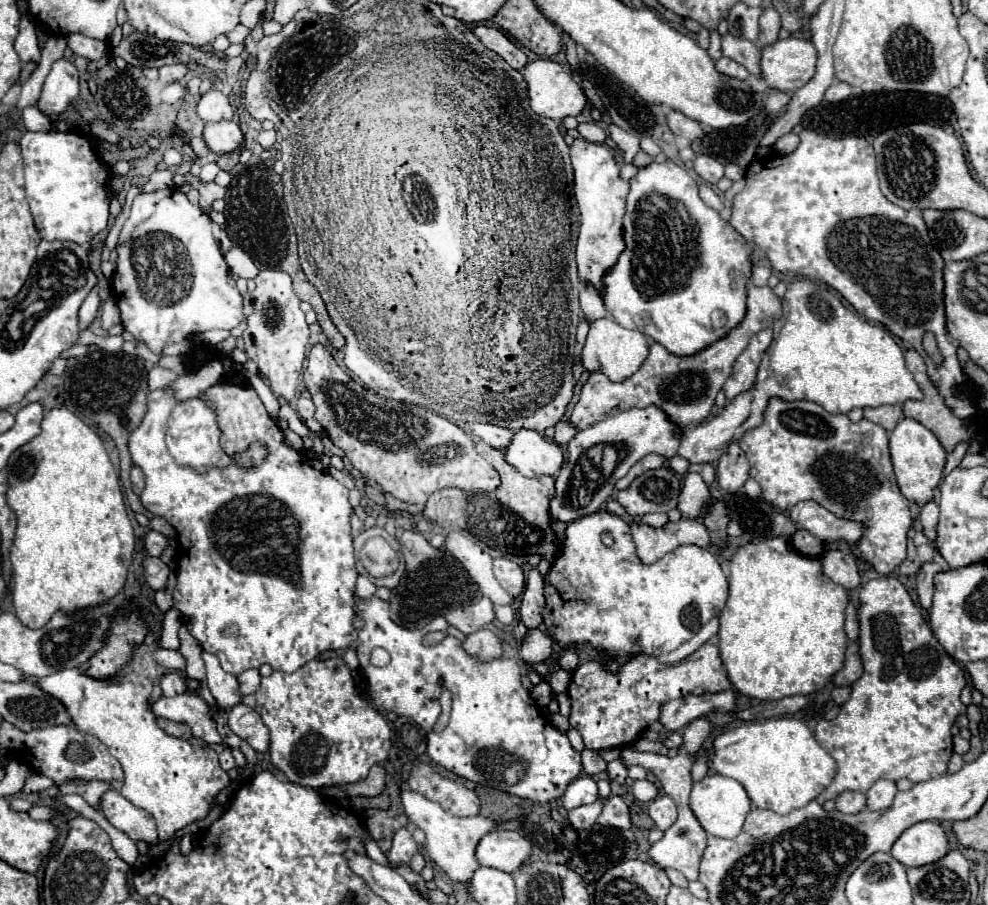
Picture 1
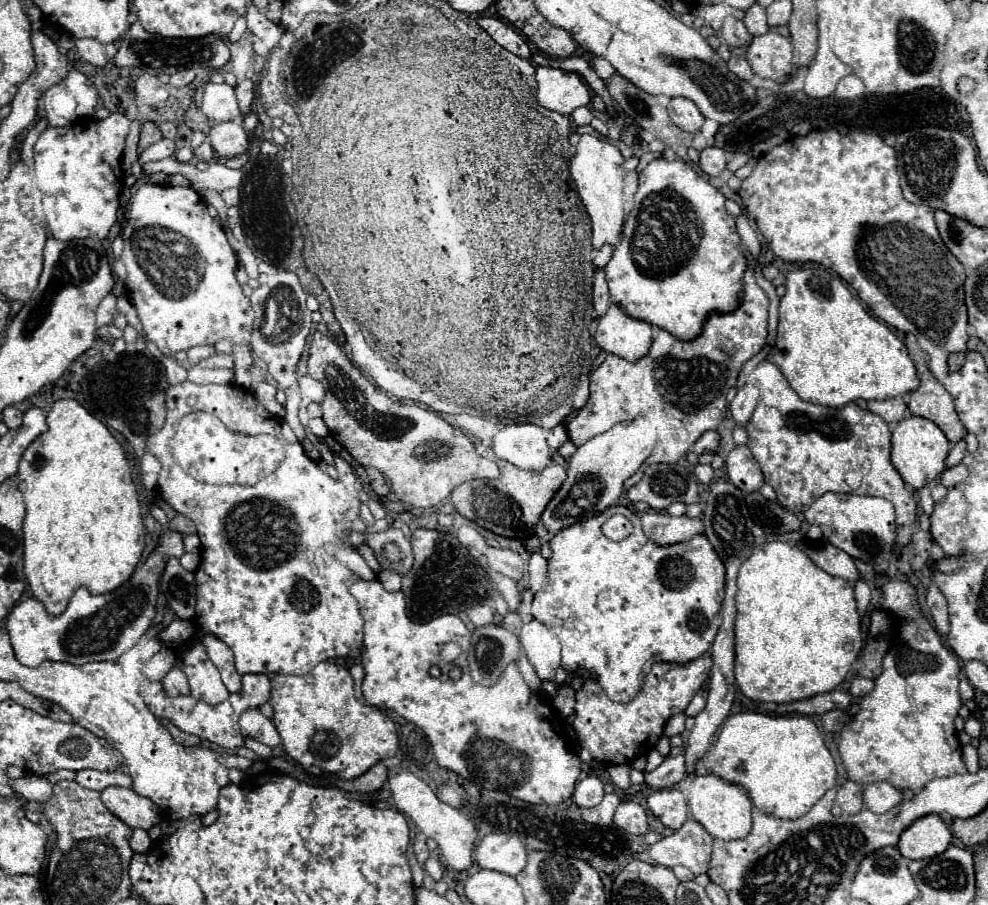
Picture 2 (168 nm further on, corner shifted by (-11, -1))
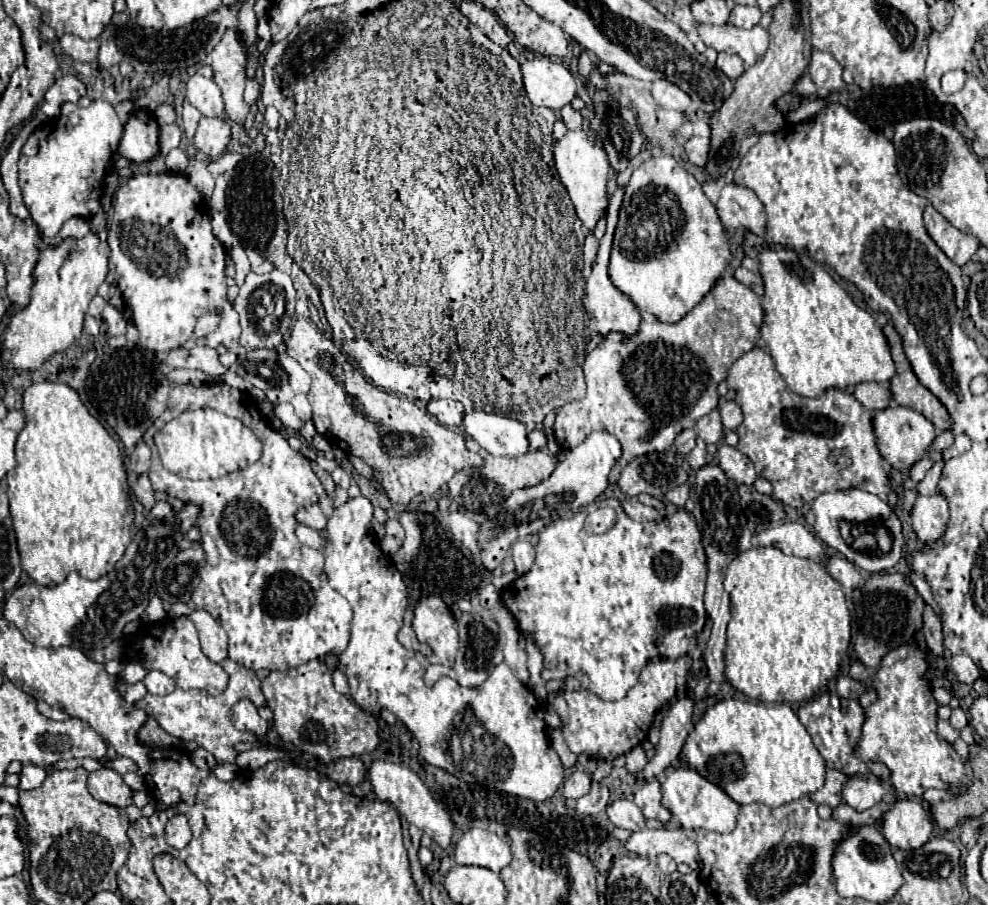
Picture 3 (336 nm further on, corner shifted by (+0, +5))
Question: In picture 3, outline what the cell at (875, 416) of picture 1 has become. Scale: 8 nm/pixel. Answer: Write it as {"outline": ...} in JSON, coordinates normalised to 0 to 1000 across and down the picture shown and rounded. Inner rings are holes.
{"outline":[[[869,423],[865,428],[865,439],[884,456],[890,456],[902,448],[900,423]]]}

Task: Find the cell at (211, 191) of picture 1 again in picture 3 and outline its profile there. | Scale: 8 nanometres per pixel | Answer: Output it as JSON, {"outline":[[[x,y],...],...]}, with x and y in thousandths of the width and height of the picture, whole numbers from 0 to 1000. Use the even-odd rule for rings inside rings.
{"outline":[[[226,194],[219,198],[218,208],[212,220],[211,227],[216,234],[223,234],[230,231],[230,217],[229,210],[231,209],[233,201]]]}

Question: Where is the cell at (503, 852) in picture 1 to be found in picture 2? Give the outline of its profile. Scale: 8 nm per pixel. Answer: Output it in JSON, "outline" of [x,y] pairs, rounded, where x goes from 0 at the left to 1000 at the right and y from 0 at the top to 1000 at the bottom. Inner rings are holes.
{"outline":[[[496,920],[482,936],[482,951],[490,960],[500,960],[522,969],[532,956],[534,940],[522,923]]]}

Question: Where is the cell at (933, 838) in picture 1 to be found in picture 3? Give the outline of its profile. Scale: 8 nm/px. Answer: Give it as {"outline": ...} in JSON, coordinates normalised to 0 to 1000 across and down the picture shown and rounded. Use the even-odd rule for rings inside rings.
{"outline":[[[910,883],[902,896],[894,901],[894,914],[892,914],[894,925],[900,929],[904,938],[930,938],[936,934],[936,929],[942,927],[944,923],[944,907],[940,898],[934,894],[932,887],[920,885],[920,883]]]}

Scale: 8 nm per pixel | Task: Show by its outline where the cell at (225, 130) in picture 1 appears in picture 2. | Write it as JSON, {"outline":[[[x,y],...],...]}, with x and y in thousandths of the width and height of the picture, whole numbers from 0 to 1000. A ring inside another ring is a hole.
{"outline":[[[229,134],[229,136],[219,136],[213,143],[213,156],[217,167],[231,176],[231,173],[239,173],[251,167],[253,160],[253,151],[247,145],[243,134]]]}

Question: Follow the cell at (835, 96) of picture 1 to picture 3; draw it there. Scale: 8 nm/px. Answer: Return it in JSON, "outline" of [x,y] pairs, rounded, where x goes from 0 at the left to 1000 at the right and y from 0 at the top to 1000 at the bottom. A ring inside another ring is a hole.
{"outline":[[[823,56],[821,70],[819,70],[819,83],[831,105],[851,101],[857,96],[851,81],[853,81],[853,74],[845,67],[843,61],[833,56]]]}

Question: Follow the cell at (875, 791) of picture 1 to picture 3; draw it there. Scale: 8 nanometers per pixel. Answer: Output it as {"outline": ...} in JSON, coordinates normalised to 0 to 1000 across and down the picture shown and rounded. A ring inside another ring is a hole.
{"outline":[[[861,859],[853,870],[853,885],[865,896],[882,894],[898,878],[898,870],[890,861]]]}

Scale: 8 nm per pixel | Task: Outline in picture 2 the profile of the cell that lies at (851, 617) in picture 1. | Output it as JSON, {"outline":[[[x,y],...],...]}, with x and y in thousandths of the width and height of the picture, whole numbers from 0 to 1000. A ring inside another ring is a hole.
{"outline":[[[866,642],[864,644],[864,655],[866,655],[866,666],[868,666],[868,675],[870,680],[874,680],[879,675],[879,669],[881,669],[881,649],[877,642]]]}

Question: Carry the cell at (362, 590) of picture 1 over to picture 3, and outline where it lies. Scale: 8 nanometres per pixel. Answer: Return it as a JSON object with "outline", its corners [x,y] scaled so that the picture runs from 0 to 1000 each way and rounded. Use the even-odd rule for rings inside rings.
{"outline":[[[305,580],[301,585],[301,593],[303,593],[305,600],[309,600],[309,602],[313,602],[317,607],[323,607],[323,609],[327,609],[329,602],[331,602],[331,598],[329,598],[329,593],[325,589],[321,589],[321,587],[317,587],[317,585],[309,582],[309,580]]]}

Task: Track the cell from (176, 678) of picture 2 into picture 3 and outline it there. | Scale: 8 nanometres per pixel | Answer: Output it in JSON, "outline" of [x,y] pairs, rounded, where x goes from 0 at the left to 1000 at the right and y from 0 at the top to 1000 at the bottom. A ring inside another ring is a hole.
{"outline":[[[151,741],[145,755],[153,768],[169,768],[177,761],[177,752],[163,741]]]}

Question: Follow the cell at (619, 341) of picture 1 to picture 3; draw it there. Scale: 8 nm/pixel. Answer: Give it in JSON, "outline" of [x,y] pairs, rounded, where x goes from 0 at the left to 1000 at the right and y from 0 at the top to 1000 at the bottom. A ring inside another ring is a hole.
{"outline":[[[624,207],[624,211],[618,215],[616,220],[616,229],[614,229],[614,255],[606,269],[606,280],[604,280],[604,288],[600,293],[600,299],[594,308],[594,326],[592,326],[592,344],[594,344],[594,350],[596,350],[596,364],[606,368],[608,372],[614,372],[616,368],[629,368],[633,372],[641,372],[641,368],[645,368],[647,364],[647,355],[649,355],[649,348],[645,344],[645,339],[624,319],[620,317],[616,304],[614,304],[614,293],[616,293],[616,280],[618,280],[618,271],[620,271],[620,255],[622,255],[622,249],[624,249],[624,242],[627,242],[627,231],[629,231],[629,222],[631,222],[631,209]]]}

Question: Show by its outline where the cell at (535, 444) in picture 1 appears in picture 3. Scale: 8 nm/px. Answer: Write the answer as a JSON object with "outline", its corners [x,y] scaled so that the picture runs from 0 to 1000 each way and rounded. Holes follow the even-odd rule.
{"outline":[[[473,454],[469,461],[469,476],[499,503],[527,505],[535,498],[533,472],[515,461],[491,454]]]}

